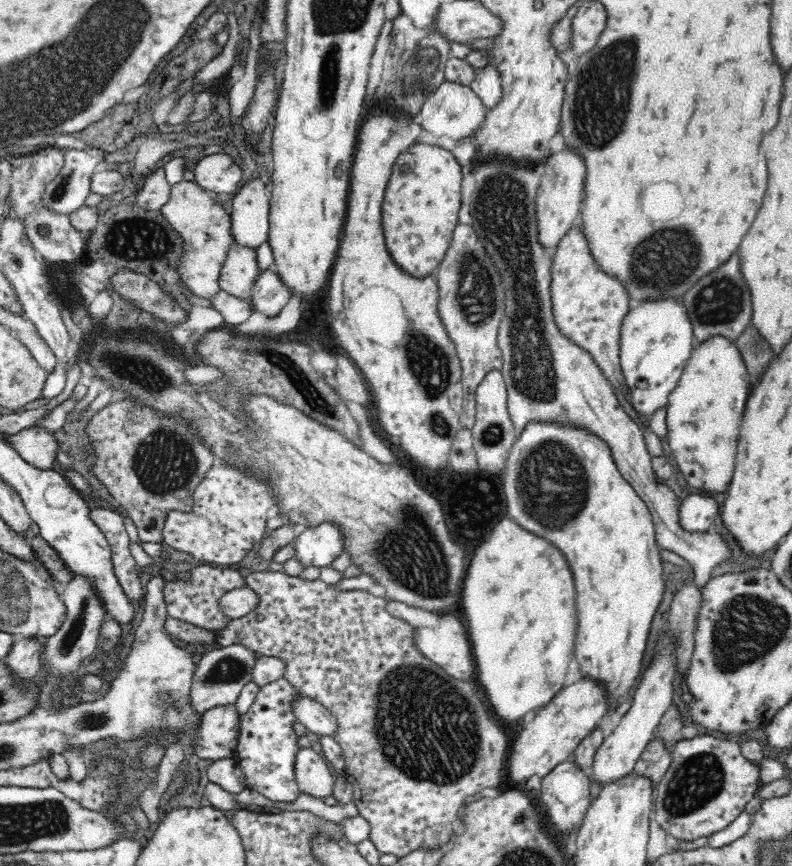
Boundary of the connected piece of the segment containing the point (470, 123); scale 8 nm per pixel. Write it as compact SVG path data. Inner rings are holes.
M444 81L426 100L415 119L424 130L436 136L450 136L458 143L471 136L480 128L487 108L480 97L469 87L456 82Z

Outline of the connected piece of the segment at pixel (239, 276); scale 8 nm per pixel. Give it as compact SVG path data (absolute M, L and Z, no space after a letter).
M234 241L221 268L220 289L236 298L250 300L252 288L260 273L256 250L240 246Z

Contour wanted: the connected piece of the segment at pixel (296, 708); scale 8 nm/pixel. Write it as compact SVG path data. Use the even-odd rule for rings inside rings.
M300 695L294 701L292 713L296 715L296 721L318 736L334 738L334 734L338 732L336 717L332 716L330 710L308 696Z

